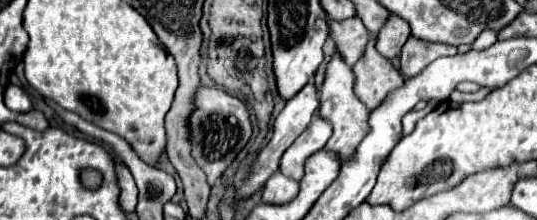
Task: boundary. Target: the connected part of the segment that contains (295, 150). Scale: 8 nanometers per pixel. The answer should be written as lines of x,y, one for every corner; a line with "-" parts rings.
315,114
309,128
285,150
279,166
281,172
287,178
295,178
295,182
299,182
305,174
305,160
325,146
329,134
331,134
329,122
325,122
323,118
319,118
319,114

